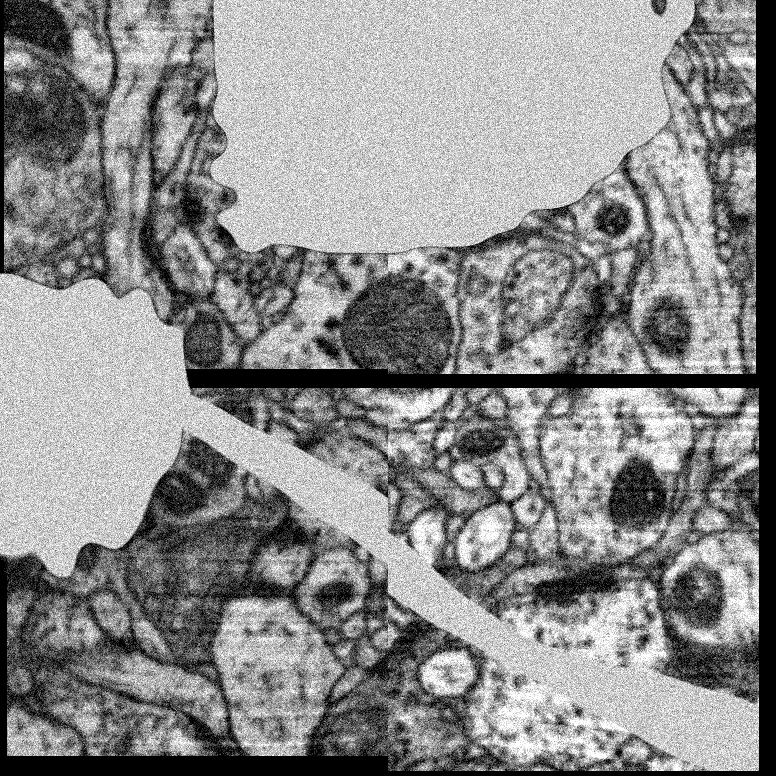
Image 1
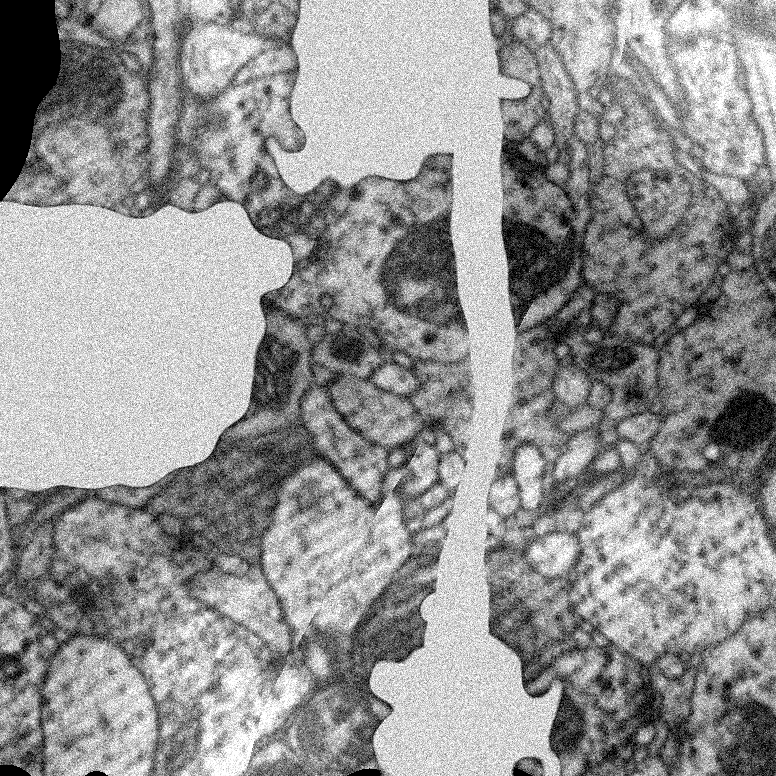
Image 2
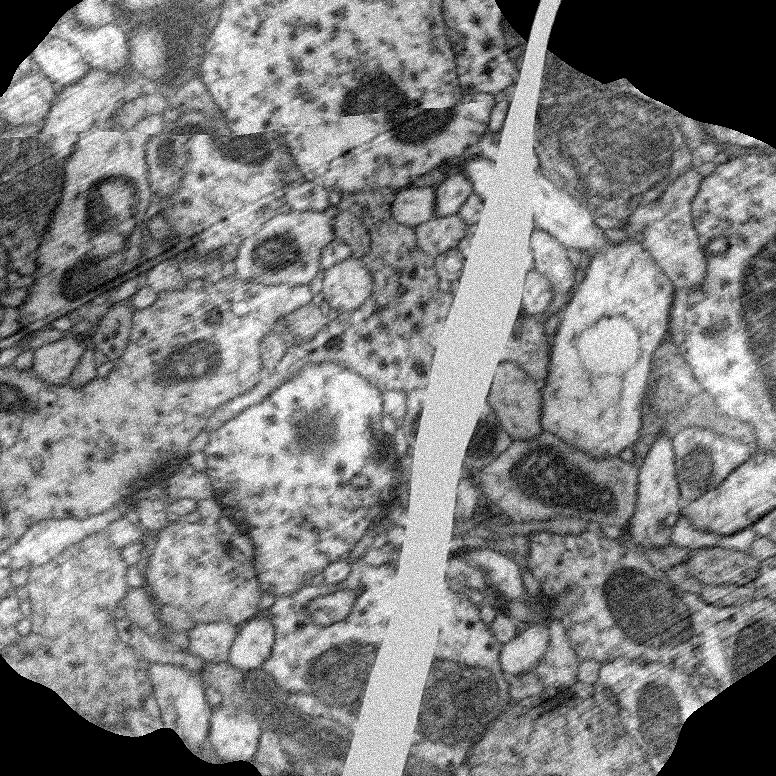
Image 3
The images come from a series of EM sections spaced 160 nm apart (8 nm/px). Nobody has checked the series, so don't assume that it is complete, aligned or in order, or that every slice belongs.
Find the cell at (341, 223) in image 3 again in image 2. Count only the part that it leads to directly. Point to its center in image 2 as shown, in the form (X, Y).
(573, 420)

